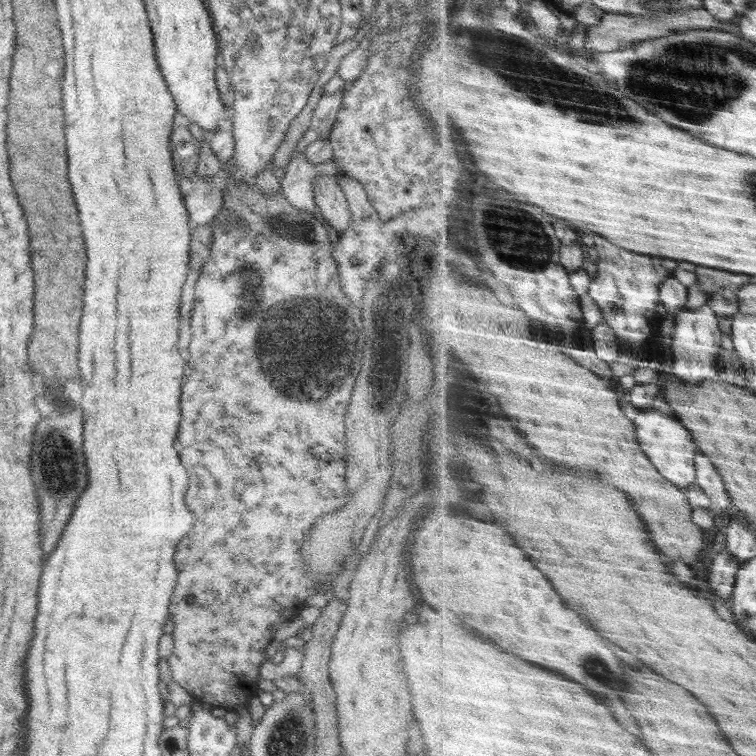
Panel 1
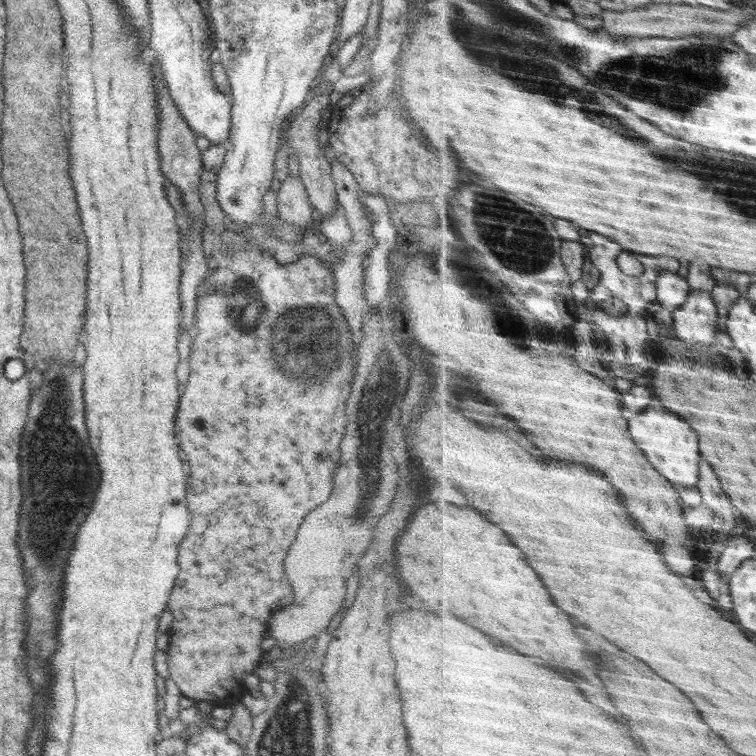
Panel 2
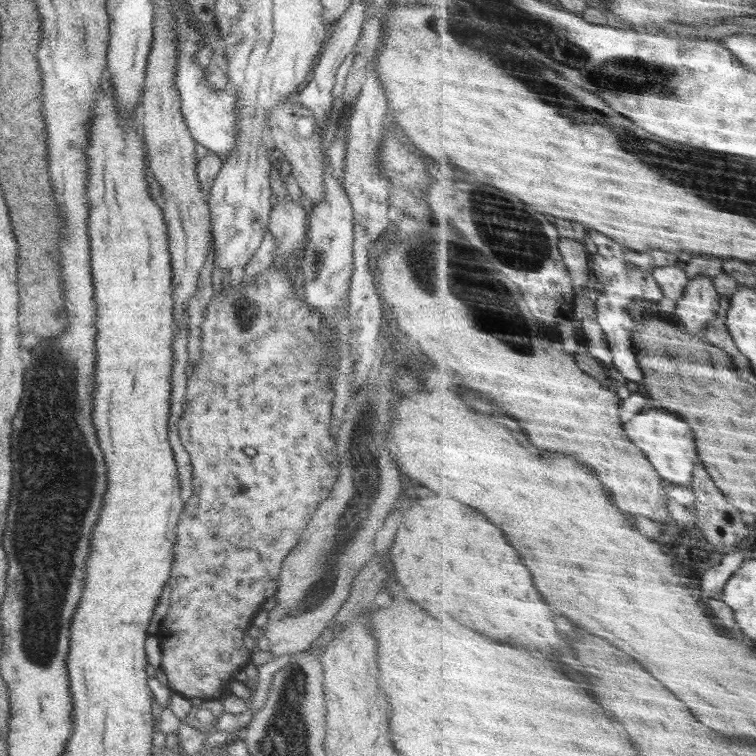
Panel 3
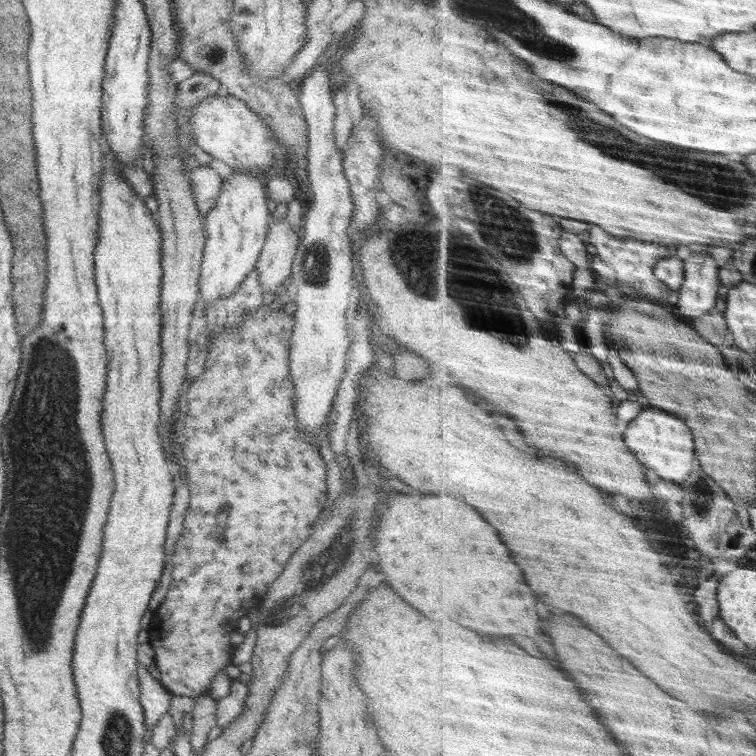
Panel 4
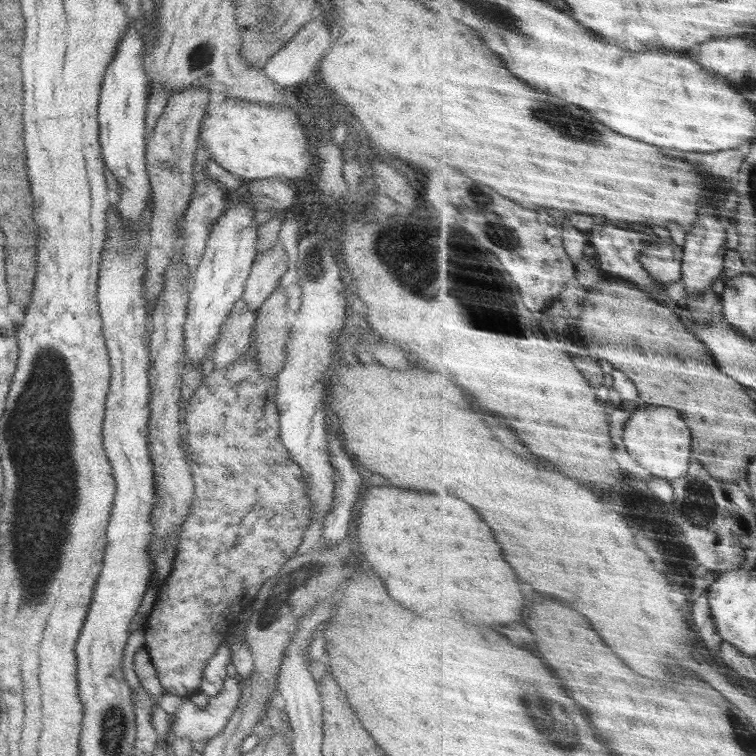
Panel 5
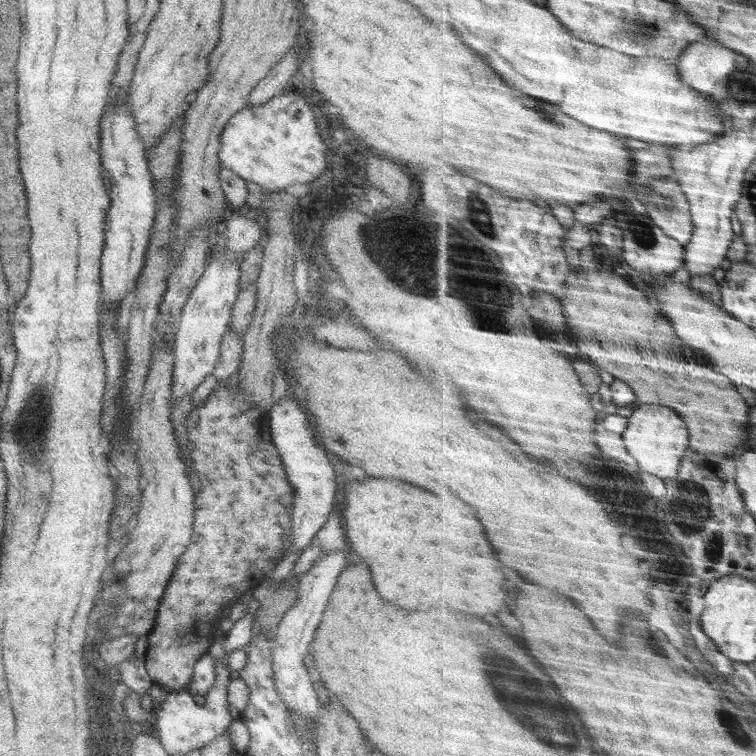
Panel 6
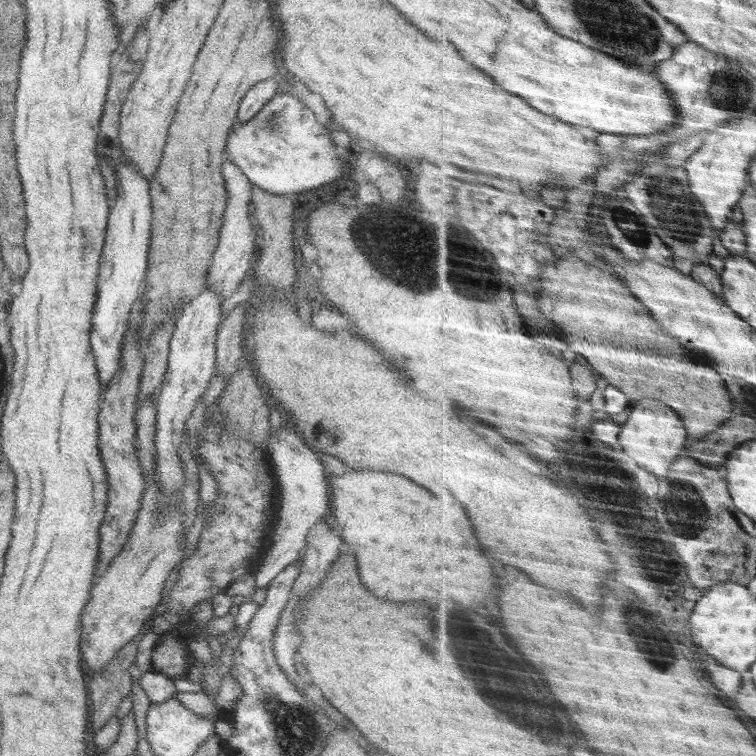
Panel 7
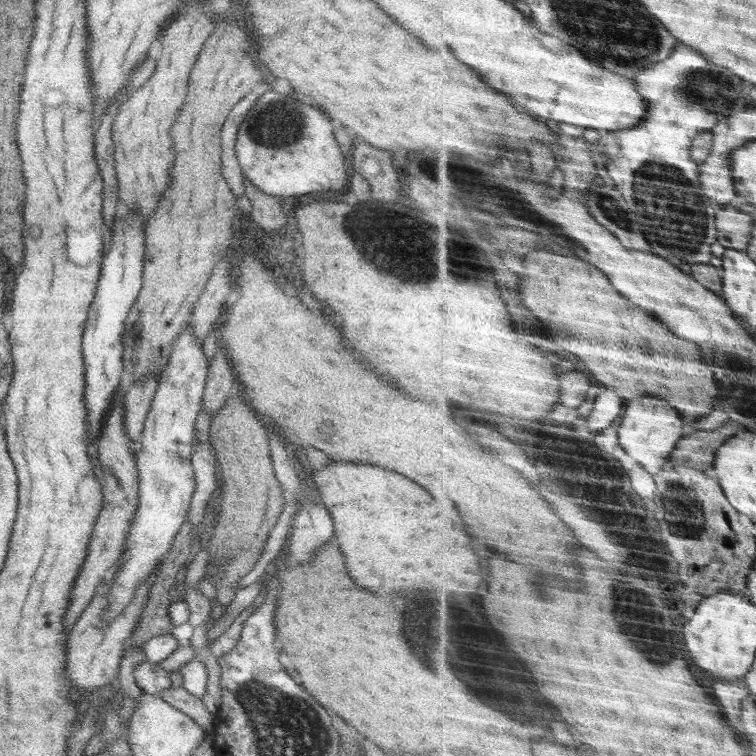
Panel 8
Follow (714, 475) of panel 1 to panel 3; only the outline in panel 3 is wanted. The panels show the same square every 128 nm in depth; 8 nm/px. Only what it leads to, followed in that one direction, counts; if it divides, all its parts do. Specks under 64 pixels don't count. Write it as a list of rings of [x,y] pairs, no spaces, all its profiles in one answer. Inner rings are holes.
[[[702,464],[698,466],[693,482],[694,486],[692,486],[692,489],[696,491],[696,504],[690,508],[695,508],[700,512],[702,520],[698,520],[696,524],[702,530],[706,541],[711,543],[715,548],[724,548],[727,553],[738,549],[738,546],[742,546],[742,542],[750,534],[750,526],[747,522],[744,522],[743,510],[736,507],[735,503],[726,498],[726,494],[716,486],[714,478],[710,476],[710,472]]]

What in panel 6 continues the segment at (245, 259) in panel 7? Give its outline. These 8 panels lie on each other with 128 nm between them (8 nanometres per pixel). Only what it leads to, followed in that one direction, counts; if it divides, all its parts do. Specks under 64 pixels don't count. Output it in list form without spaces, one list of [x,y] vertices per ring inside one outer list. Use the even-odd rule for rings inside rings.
[[[226,167],[220,168],[220,186],[224,192],[225,200],[230,203],[228,213],[228,224],[224,231],[224,245],[228,251],[236,255],[236,259],[242,263],[244,254],[254,249],[257,242],[264,237],[262,221],[248,219],[241,216],[240,209],[247,205],[248,188],[246,181],[238,174],[228,170]],[[239,208],[239,210],[235,210]]]

